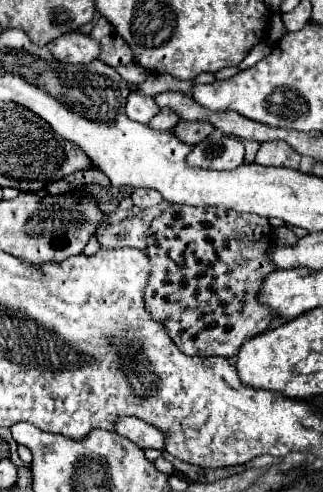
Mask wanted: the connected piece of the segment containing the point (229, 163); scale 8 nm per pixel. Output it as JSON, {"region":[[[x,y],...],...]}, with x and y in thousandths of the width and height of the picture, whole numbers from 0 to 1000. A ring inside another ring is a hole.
{"region":[[[663,262],[650,278],[601,295],[594,307],[576,315],[582,339],[706,348],[743,339],[749,331],[755,331],[755,295],[724,278],[675,270],[675,262]]]}

